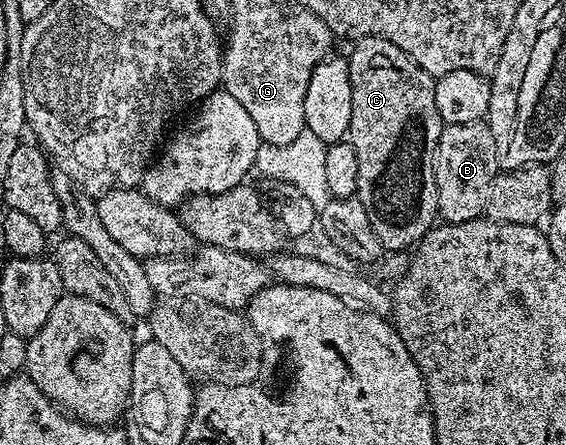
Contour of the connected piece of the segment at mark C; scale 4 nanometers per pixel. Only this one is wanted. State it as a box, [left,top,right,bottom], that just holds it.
[346,38,445,251]

